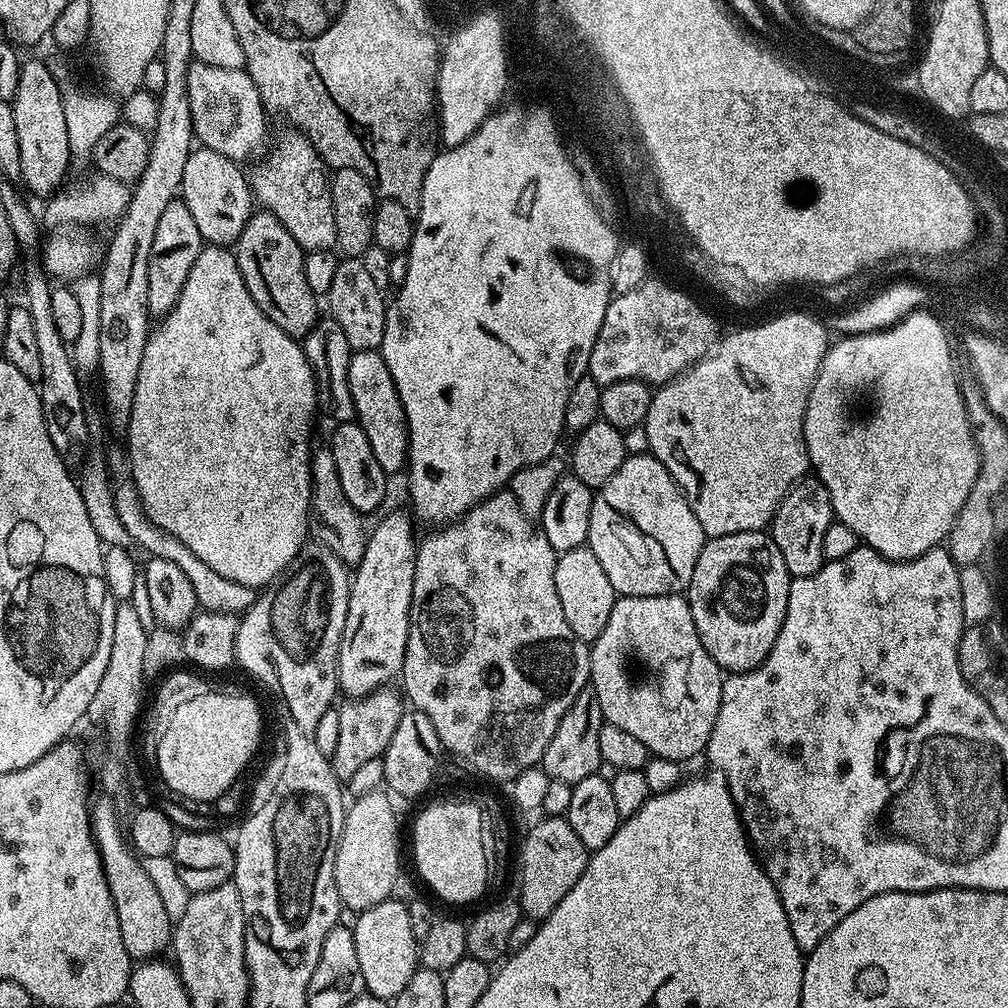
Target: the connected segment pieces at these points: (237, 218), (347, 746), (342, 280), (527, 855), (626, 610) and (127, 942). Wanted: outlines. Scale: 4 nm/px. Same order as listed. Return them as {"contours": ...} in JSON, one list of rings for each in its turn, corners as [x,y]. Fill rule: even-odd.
{"contours":[[[[197,147],[186,158],[186,170],[182,170],[180,196],[190,206],[190,215],[198,225],[198,234],[212,246],[232,246],[242,234],[246,222],[254,211],[252,186],[246,172],[237,161],[218,154],[218,150]]],[[[385,686],[365,696],[345,699],[339,705],[338,714],[338,746],[334,746],[334,754],[330,757],[334,774],[341,782],[346,782],[364,763],[381,759],[384,751],[390,746],[390,738],[394,738],[394,730],[398,730],[398,722],[402,722],[406,711],[405,701],[395,687]]],[[[344,258],[337,263],[334,283],[330,285],[326,303],[332,311],[329,312],[331,319],[342,326],[346,342],[350,342],[353,352],[375,352],[380,347],[386,323],[386,299],[380,292],[383,292],[381,285],[370,278],[363,259]]],[[[544,816],[540,818],[540,821],[525,834],[524,845],[520,848],[520,860],[524,863],[520,868],[520,896],[518,895],[521,913],[527,919],[537,922],[544,921],[562,902],[562,898],[566,898],[566,894],[574,890],[578,878],[582,878],[586,870],[589,855],[590,851],[583,845],[582,840],[575,834],[573,826],[565,817]]],[[[683,595],[620,596],[614,610],[610,610],[610,618],[607,620],[602,634],[598,634],[598,638],[591,641],[590,655],[592,658],[590,686],[596,691],[598,706],[602,706],[602,714],[607,723],[618,726],[618,730],[626,730],[626,734],[631,734],[634,738],[639,738],[642,741],[642,746],[646,746],[652,756],[687,762],[687,760],[694,759],[699,752],[701,755],[707,749],[714,730],[714,722],[718,722],[718,710],[722,706],[722,686],[726,676],[718,666],[718,662],[714,662],[714,658],[710,658],[706,646],[702,646],[702,638],[698,638],[698,630],[694,626],[690,606]]],[[[108,795],[101,800],[93,799],[90,804],[90,829],[96,840],[96,849],[100,852],[100,862],[104,867],[106,882],[114,898],[114,910],[118,910],[118,922],[122,930],[122,946],[133,961],[143,962],[159,957],[169,951],[173,938],[174,922],[166,909],[154,882],[147,876],[144,862],[137,856],[126,839],[125,829],[116,817],[116,805]]]]}

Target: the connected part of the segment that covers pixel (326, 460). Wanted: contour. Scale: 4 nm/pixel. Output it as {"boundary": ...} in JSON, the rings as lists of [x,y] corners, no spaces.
{"boundary":[[[317,447],[312,454],[312,514],[310,517],[310,532],[319,543],[325,544],[343,564],[355,566],[360,563],[362,554],[366,550],[368,532],[364,528],[365,517],[354,506],[342,491],[342,481],[338,479],[338,466],[334,466],[334,454],[331,447]]]}

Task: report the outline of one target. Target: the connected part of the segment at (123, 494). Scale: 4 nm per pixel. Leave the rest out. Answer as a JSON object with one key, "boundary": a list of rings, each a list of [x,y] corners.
{"boundary":[[[124,474],[117,480],[115,477],[111,490],[111,505],[117,508],[118,519],[126,528],[127,533],[130,534],[133,545],[136,548],[140,547],[144,552],[148,552],[149,557],[157,556],[158,558],[166,558],[170,562],[178,562],[182,574],[186,574],[186,578],[190,578],[190,586],[194,586],[197,605],[203,611],[236,616],[243,614],[256,601],[257,593],[253,588],[242,586],[242,582],[230,582],[230,578],[222,578],[222,574],[218,574],[218,570],[210,570],[210,566],[206,566],[206,562],[202,562],[198,558],[198,554],[194,554],[181,540],[174,538],[174,534],[162,530],[162,526],[158,526],[146,514],[131,475]]]}

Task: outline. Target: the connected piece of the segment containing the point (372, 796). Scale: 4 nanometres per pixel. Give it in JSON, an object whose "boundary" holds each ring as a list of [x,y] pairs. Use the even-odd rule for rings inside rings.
{"boundary":[[[383,791],[368,792],[365,796],[355,797],[347,805],[344,814],[344,825],[336,851],[334,862],[334,882],[338,886],[341,905],[352,914],[365,912],[370,906],[389,899],[396,888],[396,879],[400,876],[400,828],[396,825],[396,812],[389,797]]]}

